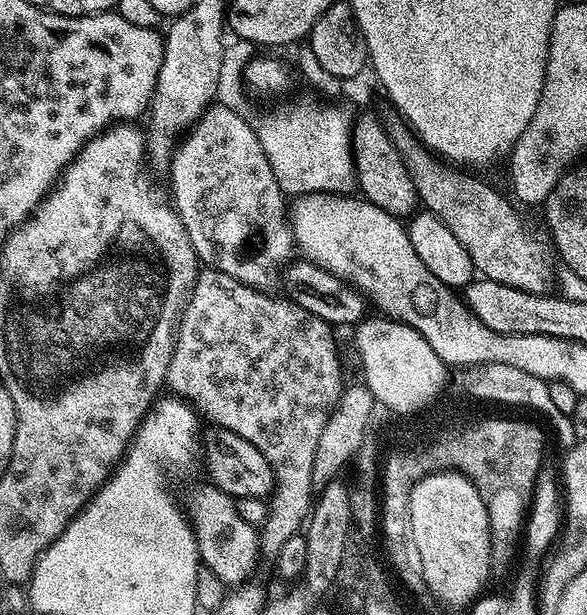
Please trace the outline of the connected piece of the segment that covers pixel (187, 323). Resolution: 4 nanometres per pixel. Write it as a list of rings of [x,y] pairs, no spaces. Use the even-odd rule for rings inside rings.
[[[201,271],[196,277],[196,285],[192,287],[188,302],[185,304],[184,311],[178,321],[176,345],[172,347],[172,357],[170,358],[168,379],[166,381],[167,391],[171,395],[188,401],[196,409],[197,413],[203,414],[205,417],[208,415],[210,419],[217,420],[215,423],[219,427],[228,428],[234,434],[238,434],[242,438],[249,440],[254,446],[258,446],[258,450],[262,450],[266,462],[270,462],[272,473],[276,475],[276,487],[270,497],[268,517],[258,532],[261,553],[265,557],[269,556],[269,558],[279,556],[282,542],[286,542],[286,538],[297,535],[305,527],[306,517],[311,513],[314,503],[314,485],[312,483],[314,450],[318,450],[318,438],[322,435],[322,428],[326,426],[328,413],[336,407],[336,403],[340,401],[340,394],[346,387],[344,372],[340,369],[340,356],[336,353],[336,340],[332,337],[333,325],[328,324],[320,317],[316,317],[288,298],[279,300],[278,297],[272,295],[276,294],[269,294],[259,288],[252,288],[249,284],[238,282],[238,278],[230,278],[230,274],[225,272]]]

